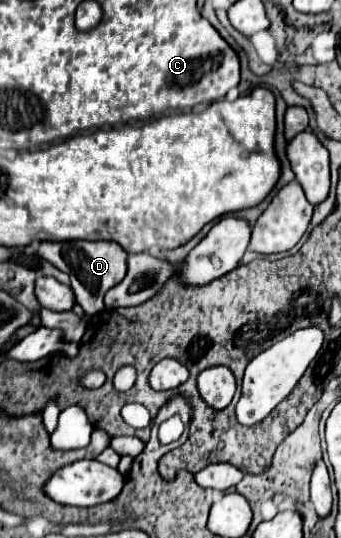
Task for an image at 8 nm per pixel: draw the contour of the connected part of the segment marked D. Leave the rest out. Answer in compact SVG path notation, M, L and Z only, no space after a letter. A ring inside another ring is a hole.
M43 241L39 243L37 253L41 259L49 261L71 277L71 289L75 291L75 299L89 315L105 309L105 291L117 285L127 273L127 253L121 249L121 245L113 241Z

